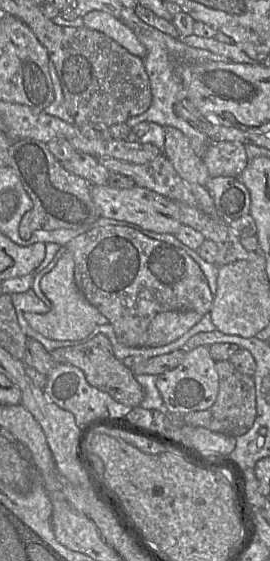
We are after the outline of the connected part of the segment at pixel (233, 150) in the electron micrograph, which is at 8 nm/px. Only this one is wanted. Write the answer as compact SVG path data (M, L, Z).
M233 141L212 142L201 158L211 178L238 178L249 161L244 144Z

